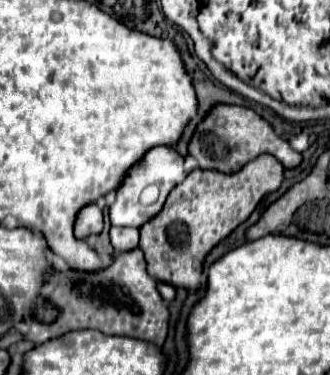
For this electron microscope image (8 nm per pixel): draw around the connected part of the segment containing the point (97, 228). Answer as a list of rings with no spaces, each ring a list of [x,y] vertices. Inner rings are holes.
[[[90,204],[88,208],[84,208],[77,216],[74,224],[74,234],[77,239],[84,240],[92,234],[100,234],[104,228],[104,220],[102,220],[102,210],[96,204]]]

